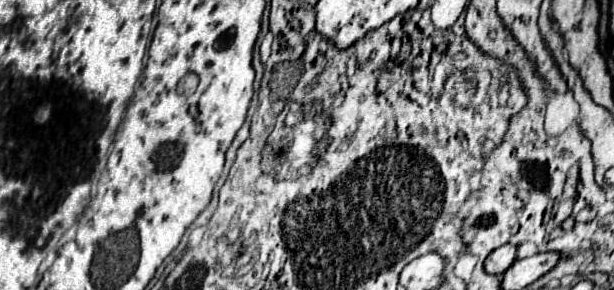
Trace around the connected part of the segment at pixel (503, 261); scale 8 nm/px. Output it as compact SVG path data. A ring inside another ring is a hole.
M504 244L504 246L500 246L498 250L494 250L486 258L484 270L488 274L504 274L510 268L510 264L514 264L514 262L516 262L516 246Z

